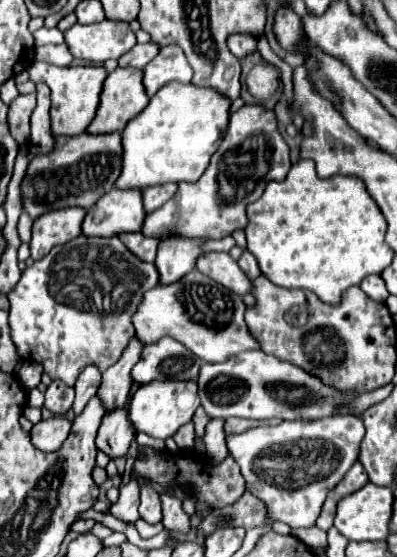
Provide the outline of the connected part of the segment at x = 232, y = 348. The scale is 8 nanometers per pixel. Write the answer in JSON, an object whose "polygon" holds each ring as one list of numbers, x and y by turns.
{"polygon":[[198,269,184,275,180,281,170,285,156,285,144,293,142,303,132,315,132,325,136,331,136,339,144,345,156,343,162,337,172,337,188,347,196,357,208,363,220,363,228,359,228,355,238,355,248,349,260,349,256,339,248,333,244,321,246,305,240,295,228,291,226,287,200,275]]}

